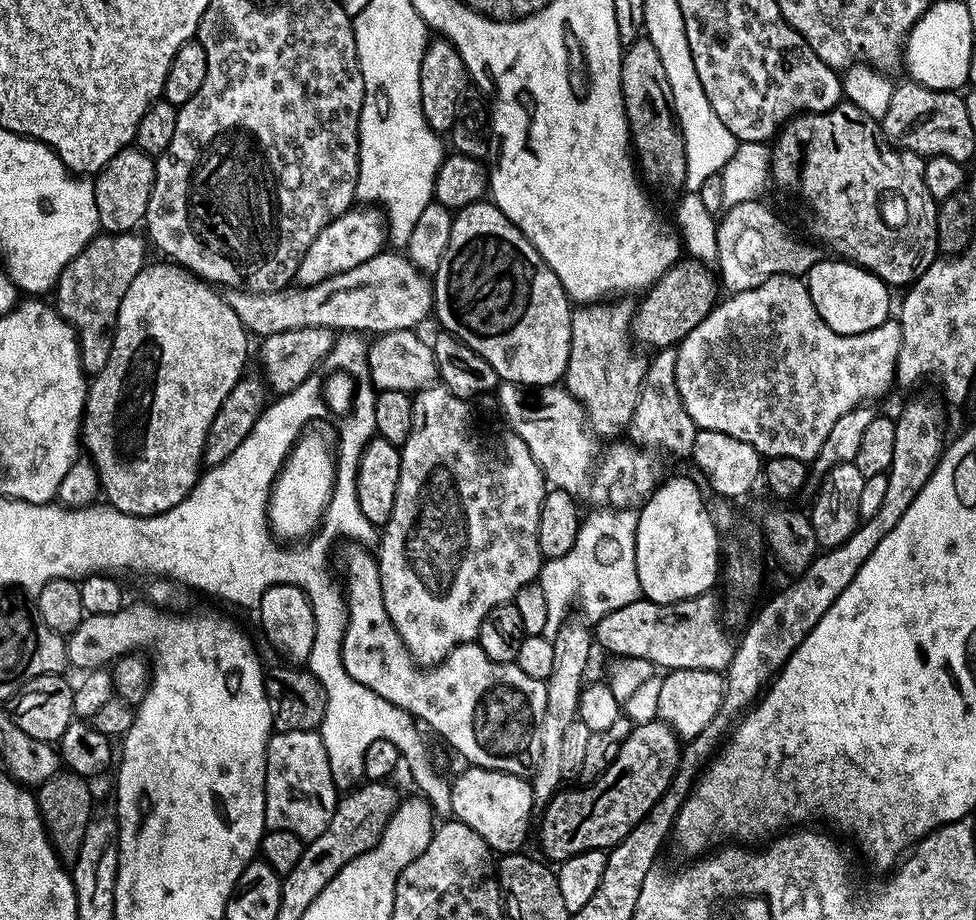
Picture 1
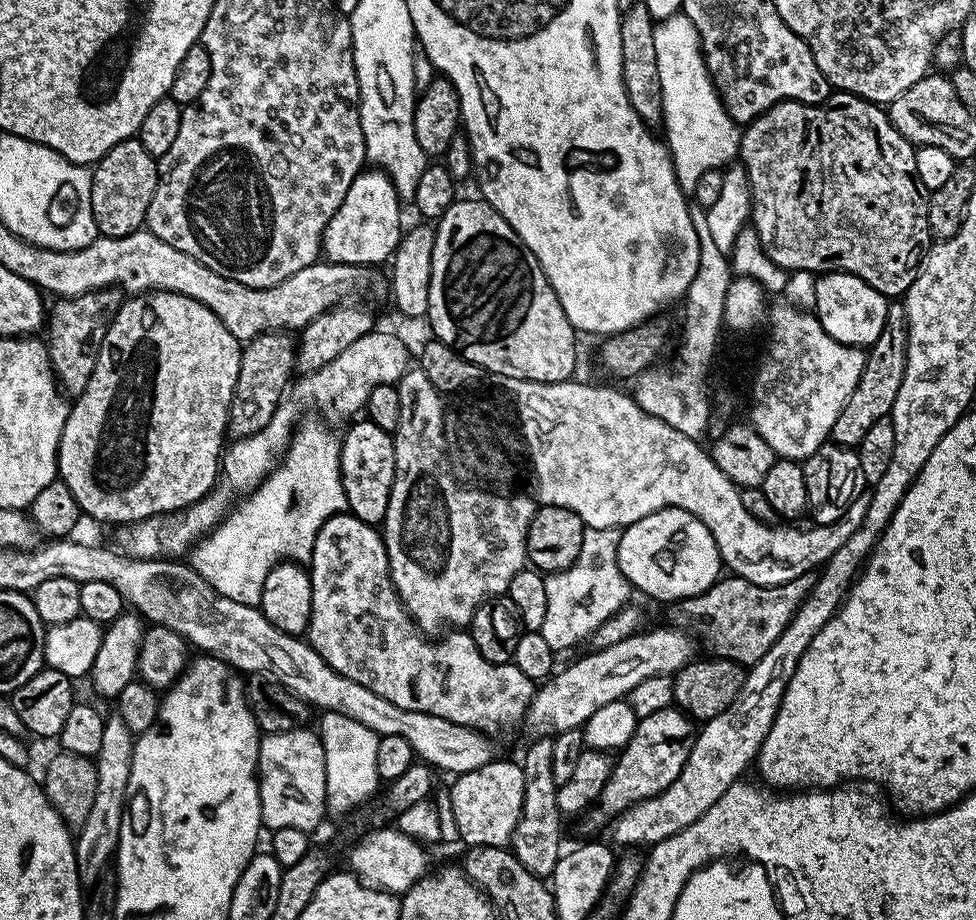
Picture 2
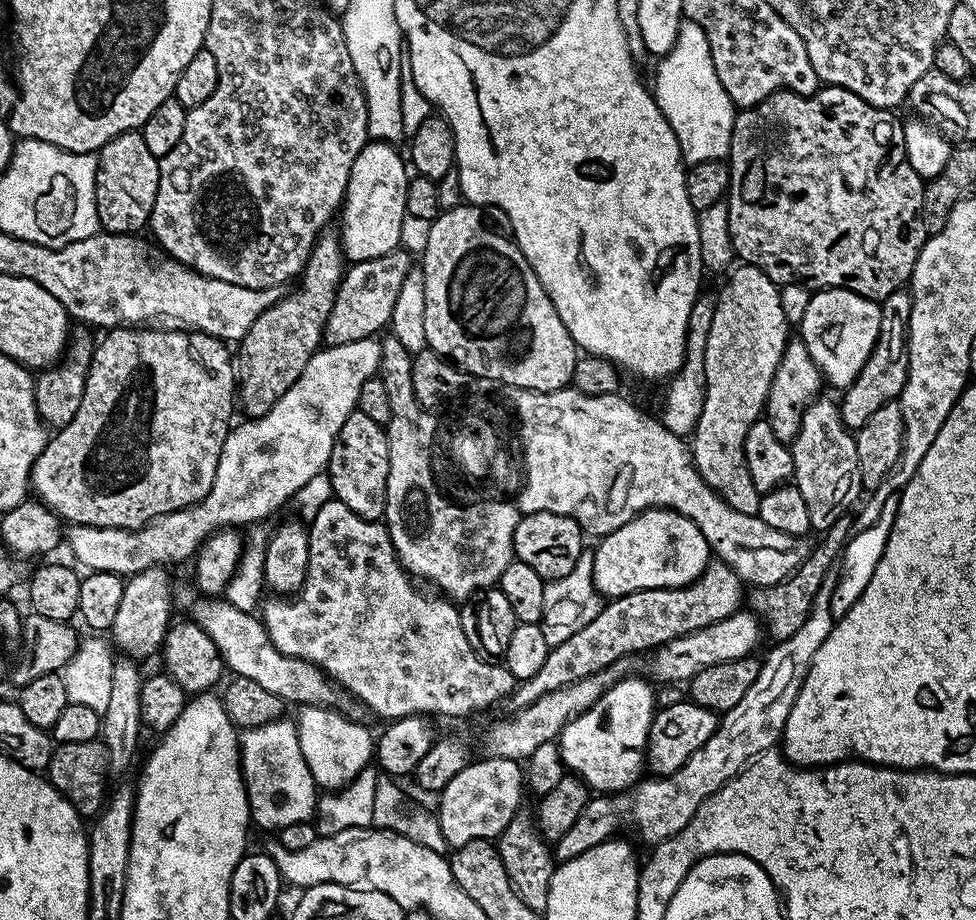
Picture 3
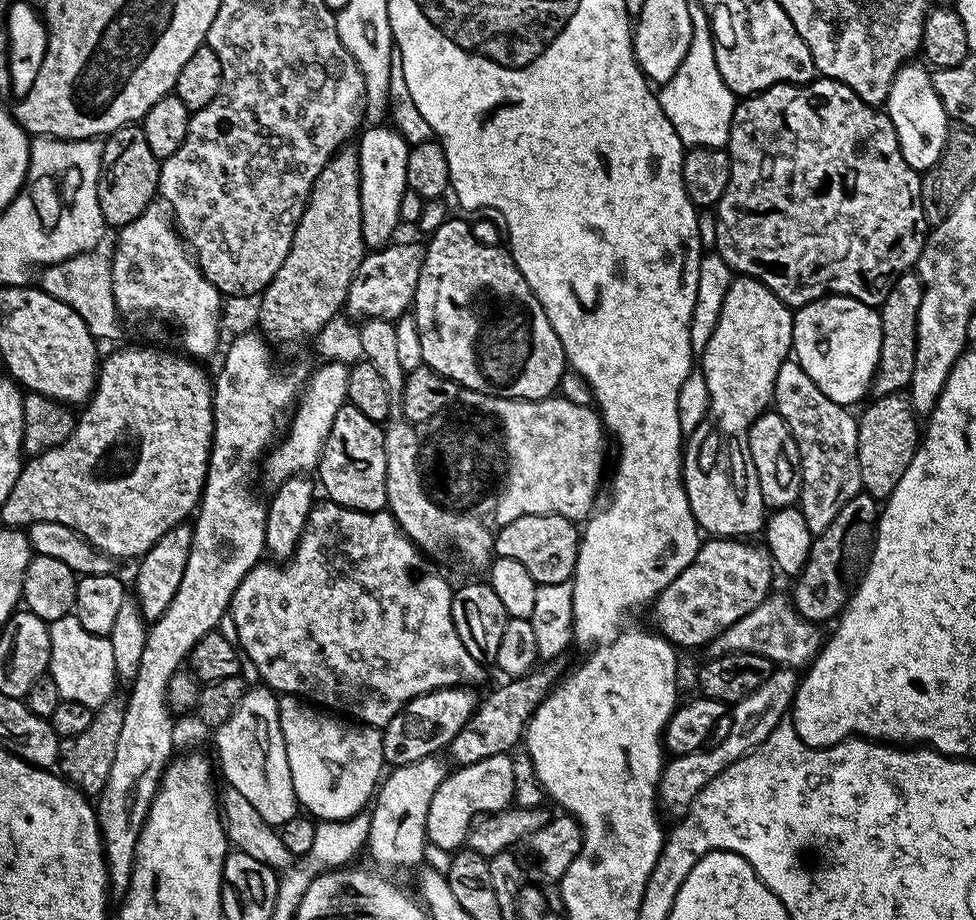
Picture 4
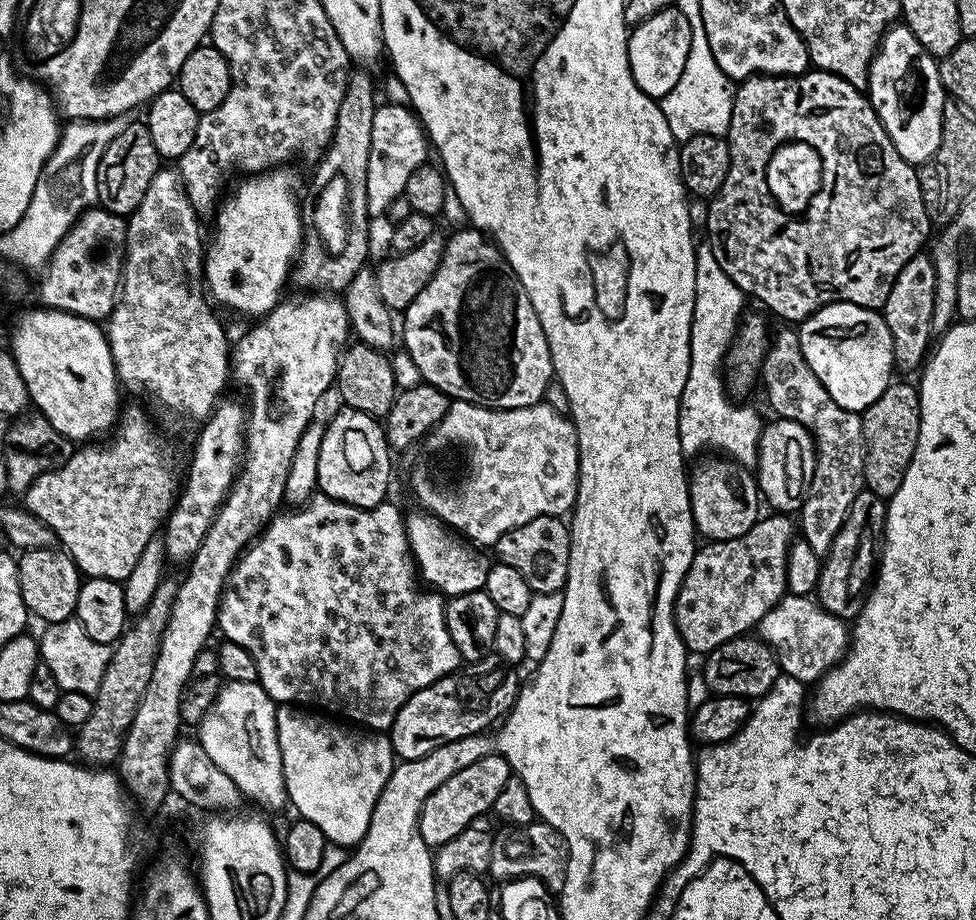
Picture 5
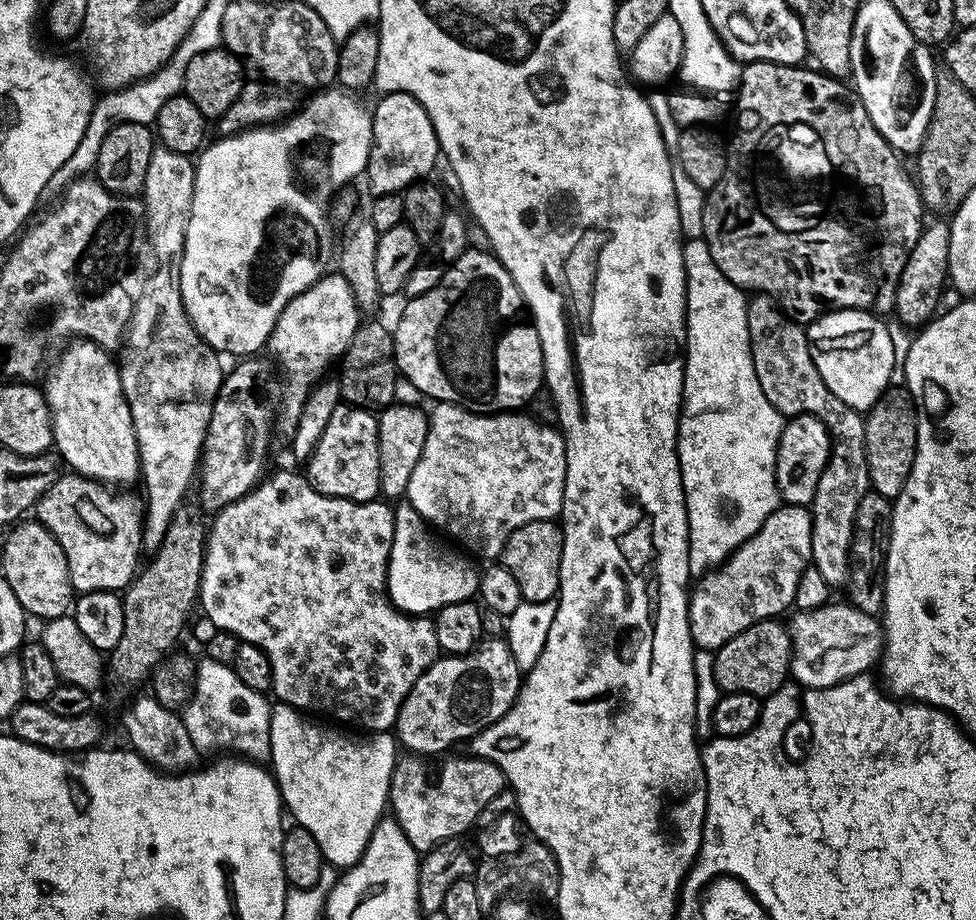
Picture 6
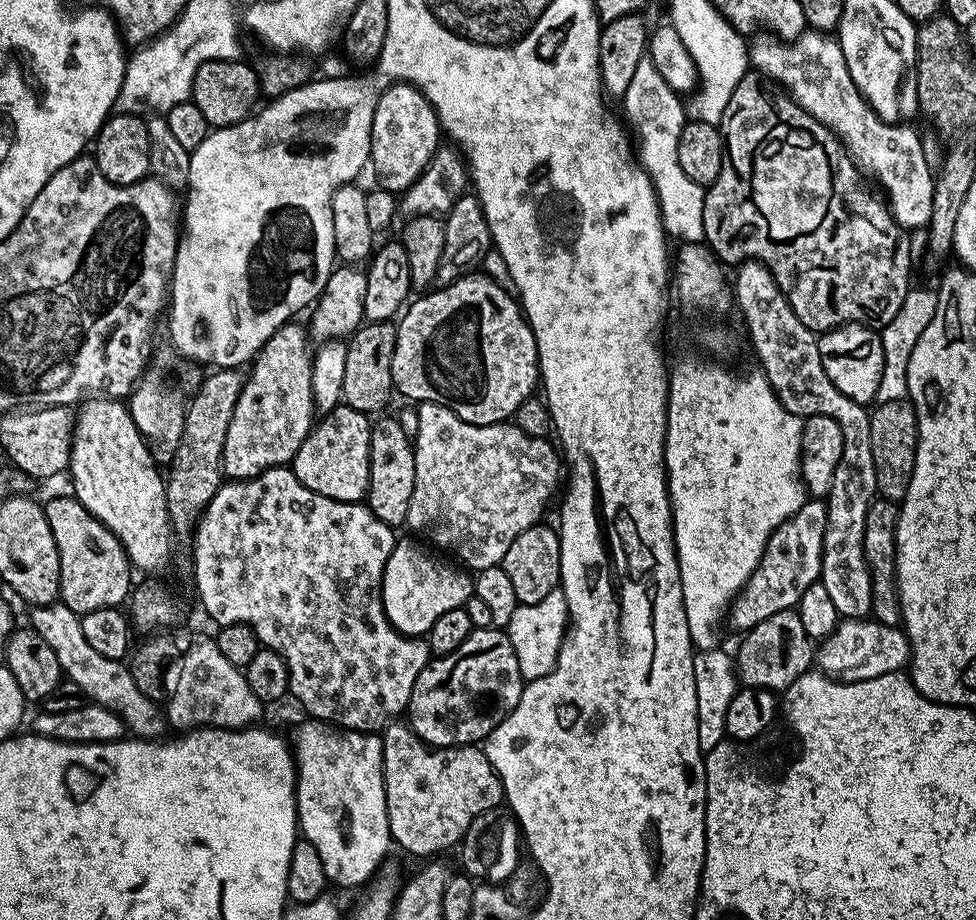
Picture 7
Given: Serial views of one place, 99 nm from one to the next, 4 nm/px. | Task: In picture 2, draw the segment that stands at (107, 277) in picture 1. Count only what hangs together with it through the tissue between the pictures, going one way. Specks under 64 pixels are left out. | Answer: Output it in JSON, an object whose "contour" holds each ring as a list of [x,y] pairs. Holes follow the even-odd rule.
{"contour":[[[101,288],[98,292],[60,298],[55,303],[46,316],[48,357],[63,395],[75,398],[85,390],[90,374],[94,374],[94,362],[98,362],[104,335],[120,308],[122,296],[116,288]]]}

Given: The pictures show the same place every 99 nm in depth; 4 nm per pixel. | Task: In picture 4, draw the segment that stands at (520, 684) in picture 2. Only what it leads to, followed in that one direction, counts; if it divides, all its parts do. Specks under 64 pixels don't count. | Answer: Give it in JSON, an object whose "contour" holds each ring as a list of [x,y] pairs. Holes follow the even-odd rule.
{"contour":[[[317,503],[306,522],[304,533],[298,542],[296,553],[292,555],[292,559],[283,566],[276,562],[261,562],[256,567],[251,568],[242,578],[238,590],[232,596],[230,605],[230,620],[232,616],[232,624],[236,627],[237,637],[235,636],[235,639],[238,641],[243,655],[247,659],[248,656],[252,659],[257,674],[264,679],[261,681],[271,688],[273,693],[307,698],[317,706],[335,710],[348,718],[355,717],[357,721],[365,724],[373,726],[388,724],[399,714],[401,708],[409,700],[439,688],[455,688],[461,682],[468,686],[476,686],[472,684],[478,683],[486,672],[485,665],[474,662],[474,658],[470,658],[466,646],[462,646],[462,638],[458,638],[458,630],[454,630],[454,618],[452,617],[453,585],[448,585],[436,573],[435,566],[428,560],[431,559],[421,552],[412,543],[412,539],[400,529],[391,512],[387,510],[383,512],[358,512],[355,508],[344,508],[341,504]]]}

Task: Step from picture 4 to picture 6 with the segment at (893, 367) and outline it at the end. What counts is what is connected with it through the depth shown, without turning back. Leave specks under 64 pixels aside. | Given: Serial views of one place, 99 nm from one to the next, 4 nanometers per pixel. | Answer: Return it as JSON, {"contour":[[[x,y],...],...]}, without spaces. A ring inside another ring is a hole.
{"contour":[[[936,218],[925,223],[918,242],[914,242],[914,250],[910,250],[910,258],[906,258],[906,266],[902,266],[902,274],[896,287],[894,305],[895,319],[905,326],[923,326],[937,315],[941,307],[940,295],[944,292],[944,284],[949,283],[948,263],[950,262],[950,223],[947,219]]]}

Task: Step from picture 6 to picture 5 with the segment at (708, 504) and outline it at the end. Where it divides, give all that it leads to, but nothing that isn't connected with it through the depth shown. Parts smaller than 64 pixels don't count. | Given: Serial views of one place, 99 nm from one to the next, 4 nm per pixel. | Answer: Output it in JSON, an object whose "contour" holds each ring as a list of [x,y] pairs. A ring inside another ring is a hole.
{"contour":[[[706,242],[696,245],[694,294],[694,318],[690,326],[690,374],[686,374],[678,414],[678,438],[682,442],[682,450],[688,458],[692,458],[695,452],[707,453],[711,450],[716,454],[727,454],[737,464],[755,465],[760,432],[765,421],[760,420],[759,414],[750,405],[735,404],[731,400],[733,397],[722,375],[728,347],[735,340],[736,329],[746,312],[746,297],[730,274],[718,266],[718,258],[714,258],[714,250]]]}

